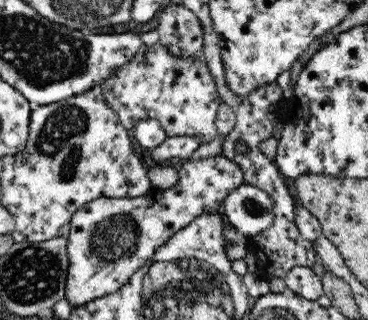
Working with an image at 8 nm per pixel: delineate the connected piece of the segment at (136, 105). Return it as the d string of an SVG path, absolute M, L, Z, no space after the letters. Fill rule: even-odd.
M161 44L145 46L133 57L129 64L119 68L103 85L104 95L110 107L119 117L120 124L131 129L139 119L157 119L165 129L167 137L187 136L201 141L201 145L216 140L220 133L216 126L216 114L223 99L219 96L215 79L205 60L183 60L175 58Z

